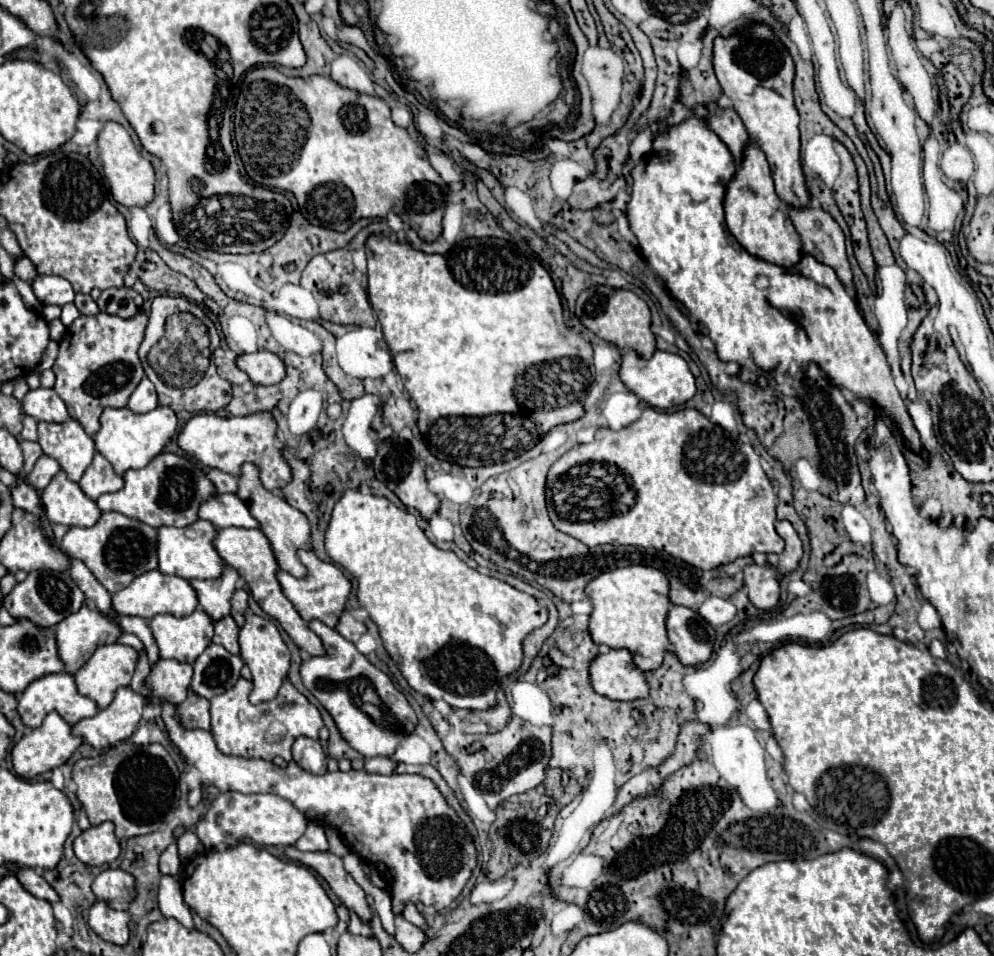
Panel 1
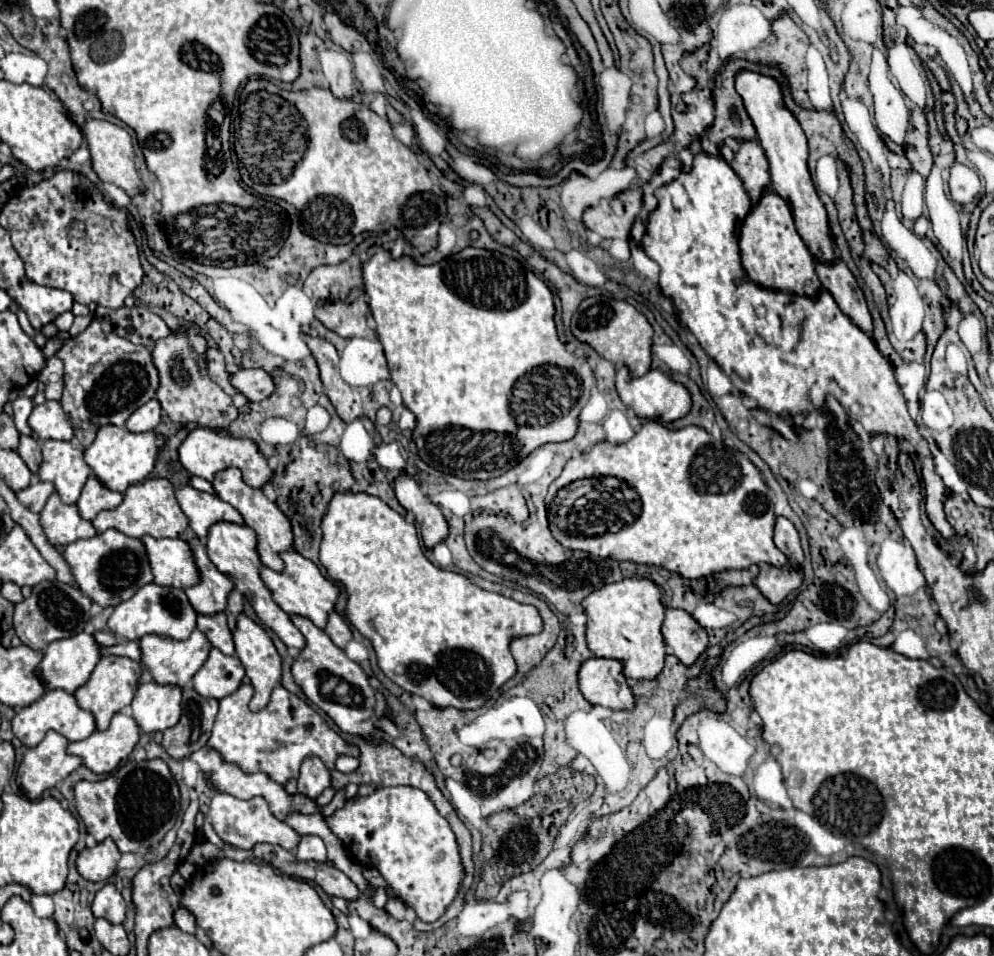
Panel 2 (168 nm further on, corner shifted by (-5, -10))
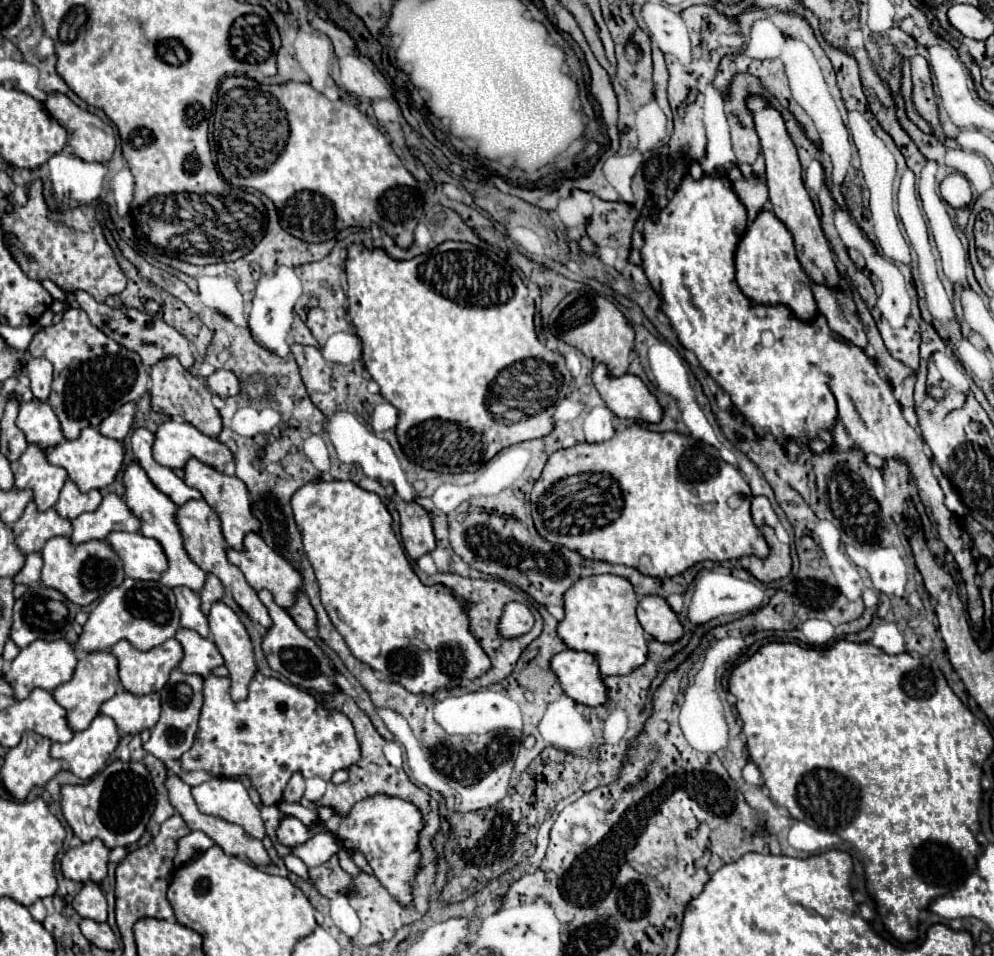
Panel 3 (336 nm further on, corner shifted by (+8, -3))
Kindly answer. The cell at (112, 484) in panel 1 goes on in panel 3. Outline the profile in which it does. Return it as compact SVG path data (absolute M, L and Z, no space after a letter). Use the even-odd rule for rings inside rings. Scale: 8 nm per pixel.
M66 481L62 491L60 491L60 497L54 505L54 509L58 511L60 517L64 519L76 519L80 513L86 513L86 511L94 511L102 501L102 495L100 491L88 491L88 493L80 493L80 489L72 483L72 481Z

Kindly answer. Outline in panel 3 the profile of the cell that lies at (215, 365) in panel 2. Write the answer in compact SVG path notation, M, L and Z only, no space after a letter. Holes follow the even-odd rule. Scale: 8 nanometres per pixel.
M72 291L72 293L76 297L80 309L88 315L90 323L94 327L98 327L110 339L120 343L122 347L138 353L146 369L154 367L156 363L160 363L166 357L176 357L182 363L182 367L186 367L186 369L190 369L194 365L194 353L192 353L192 347L190 347L188 339L184 339L184 335L180 335L174 327L170 327L162 319L152 317L152 315L148 315L144 311L138 311L138 309L128 309L128 307L114 309L114 307L108 307L104 303L94 301L92 295L88 295L86 291Z

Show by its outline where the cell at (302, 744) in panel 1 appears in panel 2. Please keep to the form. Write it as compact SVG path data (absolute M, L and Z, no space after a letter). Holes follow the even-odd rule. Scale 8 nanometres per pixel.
M309 756L301 764L301 774L297 782L299 782L301 794L309 798L317 798L325 788L331 786L331 776L329 776L327 766L321 762L321 758Z

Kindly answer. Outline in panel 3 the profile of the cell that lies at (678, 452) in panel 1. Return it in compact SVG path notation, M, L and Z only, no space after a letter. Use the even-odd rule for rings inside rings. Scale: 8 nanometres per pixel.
M638 423L604 443L580 443L550 455L532 489L536 531L550 543L564 545L584 559L628 565L650 577L674 577L698 561L730 561L744 555L766 557L768 543L750 515L752 491L742 473L728 465L716 447L674 431L654 433Z

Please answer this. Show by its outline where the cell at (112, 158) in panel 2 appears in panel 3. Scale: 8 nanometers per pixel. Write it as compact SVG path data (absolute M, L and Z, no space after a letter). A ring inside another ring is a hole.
M48 93L46 101L44 101L44 107L68 131L68 145L72 147L72 151L74 151L76 157L80 157L84 161L100 161L100 163L106 163L106 161L112 159L114 147L116 147L114 131L100 117L96 117L94 113L90 113L86 109L80 109L64 93Z

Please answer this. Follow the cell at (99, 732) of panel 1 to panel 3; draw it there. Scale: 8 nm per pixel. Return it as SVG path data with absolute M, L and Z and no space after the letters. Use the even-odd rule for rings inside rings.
M98 715L88 729L74 733L72 741L52 743L50 755L66 761L68 771L76 777L92 779L106 767L118 741L120 735L116 731L116 723L112 723L106 715Z

